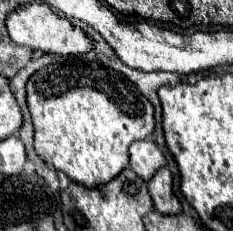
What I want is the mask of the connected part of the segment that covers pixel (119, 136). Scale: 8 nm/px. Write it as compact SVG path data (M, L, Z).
M79 57L33 73L27 81L27 105L35 127L37 155L71 177L71 181L87 187L99 187L115 179L129 163L127 147L151 135L155 127L151 103L123 73Z

